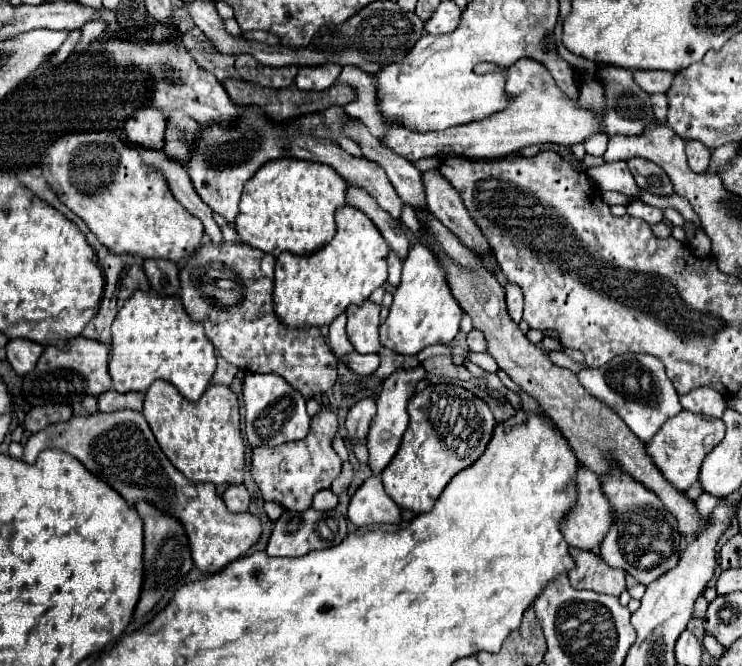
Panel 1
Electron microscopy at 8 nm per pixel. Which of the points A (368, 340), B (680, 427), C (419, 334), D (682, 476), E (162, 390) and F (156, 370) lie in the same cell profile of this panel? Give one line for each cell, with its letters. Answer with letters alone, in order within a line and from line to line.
A
B D
C
E
F

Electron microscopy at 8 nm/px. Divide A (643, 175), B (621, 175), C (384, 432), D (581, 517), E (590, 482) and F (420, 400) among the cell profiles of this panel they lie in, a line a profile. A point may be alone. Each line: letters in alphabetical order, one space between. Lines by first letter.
A
B
C
D E
F

